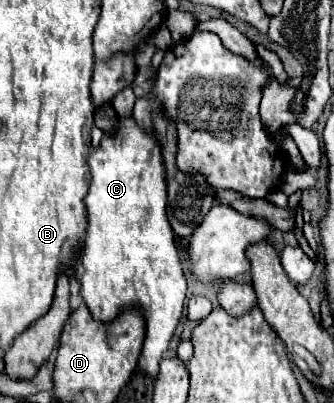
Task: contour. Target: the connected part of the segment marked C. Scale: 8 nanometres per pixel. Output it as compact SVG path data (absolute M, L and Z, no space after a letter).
M133 114L117 116L119 124L113 134L105 134L99 148L91 148L87 164L91 170L91 184L85 196L87 208L87 234L83 240L83 274L81 274L81 294L93 318L99 322L113 320L123 308L139 306L145 314L147 334L143 342L143 352L139 358L139 368L157 376L159 360L165 356L169 348L169 340L177 328L177 322L183 314L187 280L183 272L183 264L177 254L175 236L167 220L167 184L165 184L165 168L161 158L161 144L155 132L147 132L135 124Z

